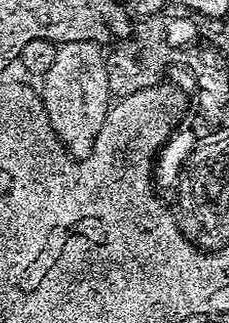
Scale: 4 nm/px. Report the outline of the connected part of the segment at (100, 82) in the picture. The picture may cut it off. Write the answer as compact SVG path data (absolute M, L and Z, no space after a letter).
M66 42L57 47L54 62L42 78L42 95L50 126L64 149L76 160L85 160L94 150L113 99L106 82L105 49L90 42Z

